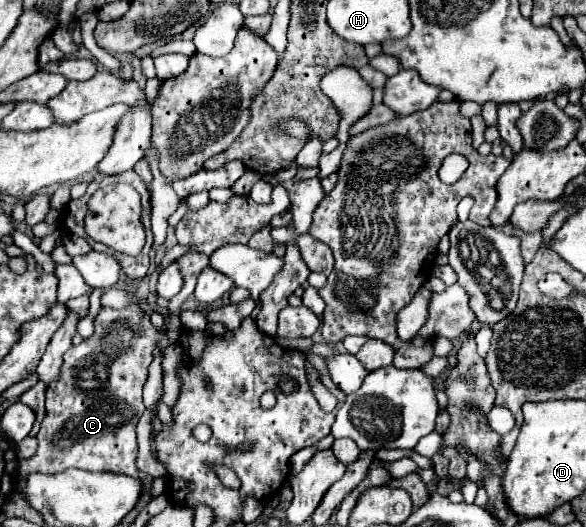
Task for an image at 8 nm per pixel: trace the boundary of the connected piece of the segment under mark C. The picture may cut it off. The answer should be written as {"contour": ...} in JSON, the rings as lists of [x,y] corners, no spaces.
{"contour":[[[130,304],[124,310],[102,306],[94,320],[94,334],[66,352],[62,378],[48,384],[46,418],[36,436],[38,452],[24,460],[20,470],[56,474],[80,468],[138,476],[134,428],[144,412],[142,386],[148,378],[156,344],[162,344],[164,352],[178,340],[158,336],[158,330],[138,304]]]}

